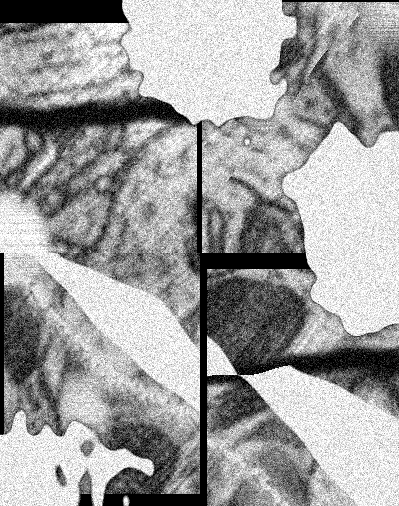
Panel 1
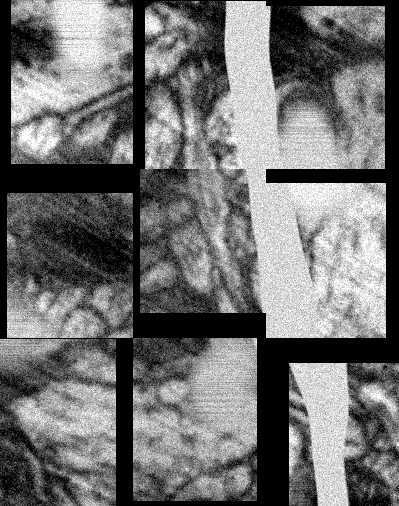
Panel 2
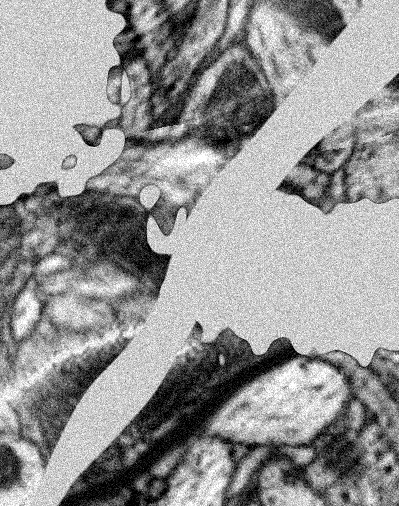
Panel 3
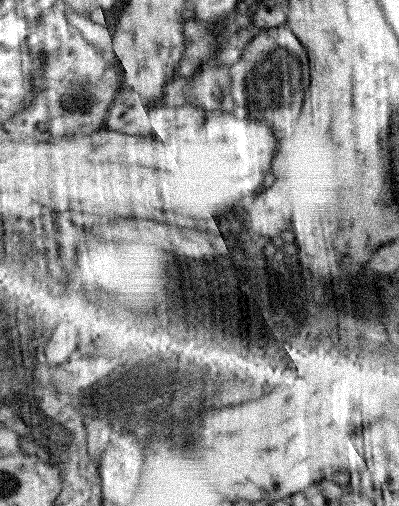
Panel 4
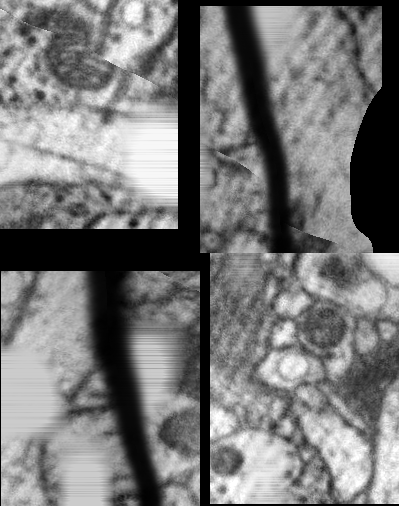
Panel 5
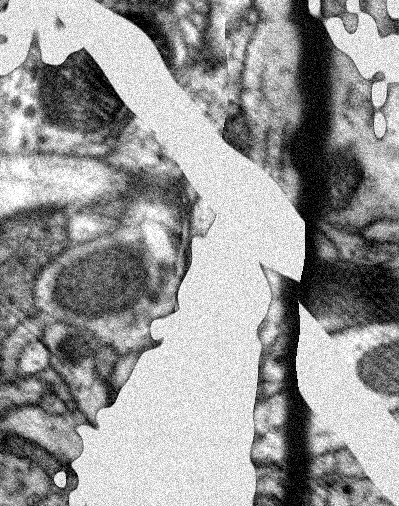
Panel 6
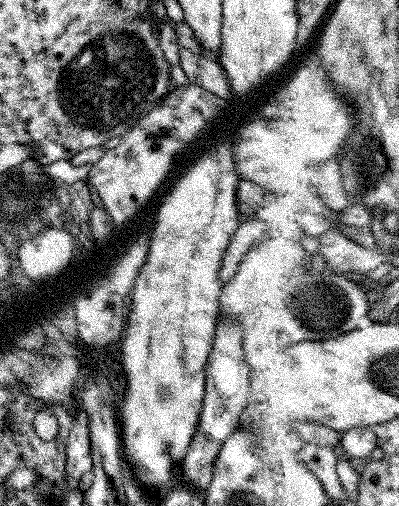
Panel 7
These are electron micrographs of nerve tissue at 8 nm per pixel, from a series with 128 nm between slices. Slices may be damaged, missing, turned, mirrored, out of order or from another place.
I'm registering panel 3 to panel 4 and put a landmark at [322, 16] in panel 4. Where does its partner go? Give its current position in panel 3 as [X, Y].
[282, 23]

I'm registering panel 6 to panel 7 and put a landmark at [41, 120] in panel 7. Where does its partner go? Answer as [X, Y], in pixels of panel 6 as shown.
[16, 100]

